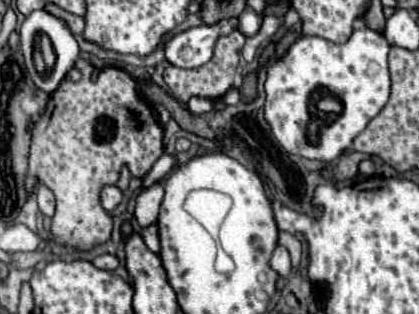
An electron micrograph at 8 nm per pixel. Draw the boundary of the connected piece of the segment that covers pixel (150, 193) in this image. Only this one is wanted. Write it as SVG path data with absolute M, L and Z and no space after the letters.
M153 183L151 187L139 191L139 195L135 199L133 215L135 215L135 219L137 219L137 223L141 227L147 227L147 225L157 221L161 201L163 201L163 187L161 187L161 183Z

